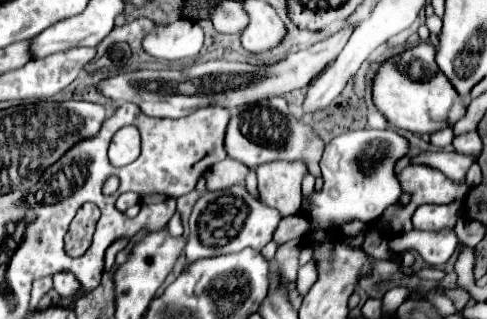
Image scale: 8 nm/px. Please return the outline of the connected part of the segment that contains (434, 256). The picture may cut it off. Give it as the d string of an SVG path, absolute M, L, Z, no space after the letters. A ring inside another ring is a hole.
M411 230L391 240L391 248L403 248L403 246L415 248L429 266L441 266L453 256L457 248L457 236L453 230L443 230L439 234Z

